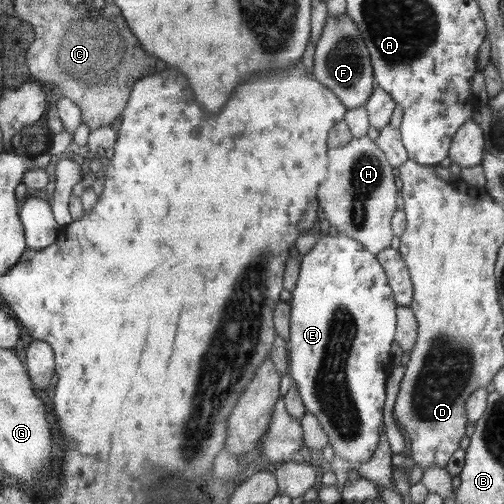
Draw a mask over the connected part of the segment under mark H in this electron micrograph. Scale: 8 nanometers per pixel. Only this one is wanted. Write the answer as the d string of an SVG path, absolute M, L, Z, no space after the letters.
M367 136L351 138L341 148L326 149L326 177L317 187L316 199L325 220L337 233L356 240L374 255L389 248L392 230L390 220L395 210L398 187L393 183L392 166L381 149Z

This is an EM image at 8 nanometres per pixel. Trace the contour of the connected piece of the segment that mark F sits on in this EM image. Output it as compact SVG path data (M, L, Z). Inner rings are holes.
M345 14L327 15L314 44L312 77L326 86L346 109L363 107L374 87L374 78L365 45L352 20Z

